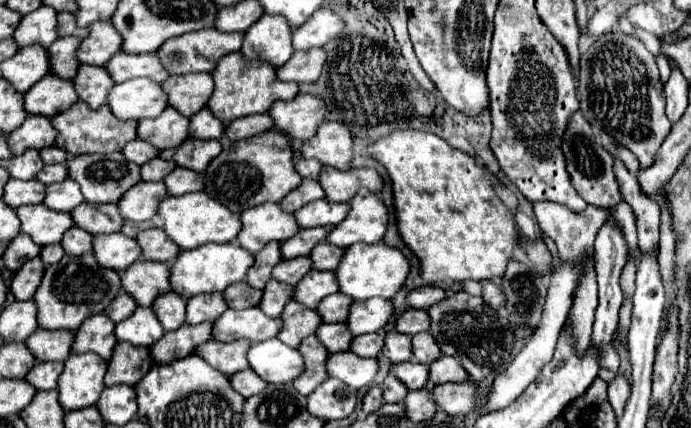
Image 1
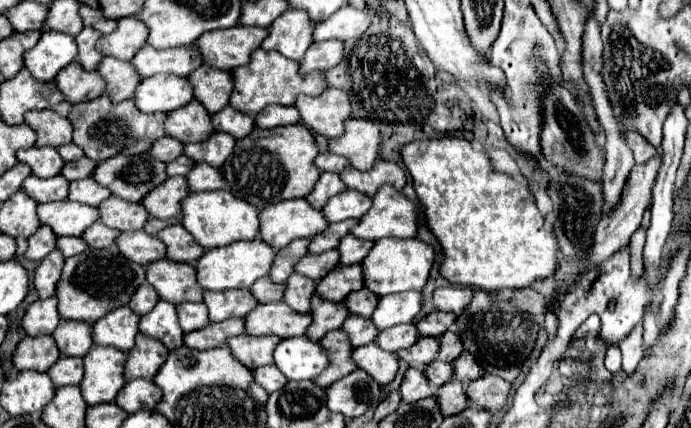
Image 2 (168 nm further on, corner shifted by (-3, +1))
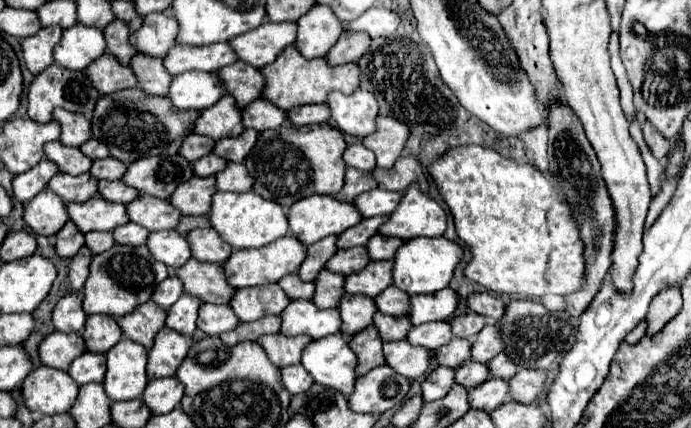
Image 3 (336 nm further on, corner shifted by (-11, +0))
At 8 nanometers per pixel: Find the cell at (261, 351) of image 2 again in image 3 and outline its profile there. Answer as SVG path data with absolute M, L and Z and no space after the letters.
M273 334L273 336L263 336L257 342L265 348L267 356L271 358L271 362L275 366L283 368L283 366L291 366L291 364L301 362L301 354L303 354L305 346L311 342L311 338Z

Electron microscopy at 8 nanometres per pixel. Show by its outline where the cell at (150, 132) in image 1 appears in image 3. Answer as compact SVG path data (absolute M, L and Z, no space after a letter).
M223 96L215 106L201 112L195 122L195 132L203 136L211 136L215 140L227 136L239 136L243 132L241 110L235 106L235 98Z

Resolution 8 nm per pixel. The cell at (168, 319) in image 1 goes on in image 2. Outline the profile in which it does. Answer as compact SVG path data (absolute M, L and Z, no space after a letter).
M179 303L177 305L177 317L179 317L179 325L185 333L195 331L205 327L207 321L207 307L203 307L201 303Z

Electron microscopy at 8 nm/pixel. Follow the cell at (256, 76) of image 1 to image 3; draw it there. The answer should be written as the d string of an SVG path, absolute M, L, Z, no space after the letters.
M291 44L275 62L263 66L263 76L267 78L267 88L263 90L263 98L271 100L281 110L291 110L305 104L323 104L327 102L329 92L339 90L343 94L353 94L359 88L359 66L331 66L325 58L307 60L295 44Z

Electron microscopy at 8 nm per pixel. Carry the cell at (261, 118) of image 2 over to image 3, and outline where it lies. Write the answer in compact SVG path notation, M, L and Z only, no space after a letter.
M309 104L309 106L299 106L299 108L293 108L289 114L289 120L297 126L303 126L303 124L323 124L323 122L329 122L331 118L331 110L327 104Z

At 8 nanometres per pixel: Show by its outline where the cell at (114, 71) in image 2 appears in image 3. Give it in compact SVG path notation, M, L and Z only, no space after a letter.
M137 54L129 66L135 70L135 74L139 78L137 86L141 90L147 90L147 94L155 94L155 96L169 94L169 86L171 86L173 76L165 70L163 58Z

